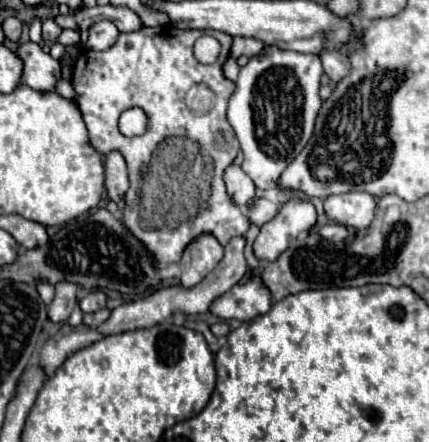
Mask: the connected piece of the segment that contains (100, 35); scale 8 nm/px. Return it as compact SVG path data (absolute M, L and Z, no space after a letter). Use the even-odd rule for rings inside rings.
M104 20L94 23L88 33L86 47L88 49L108 49L118 39L118 29L112 21Z

